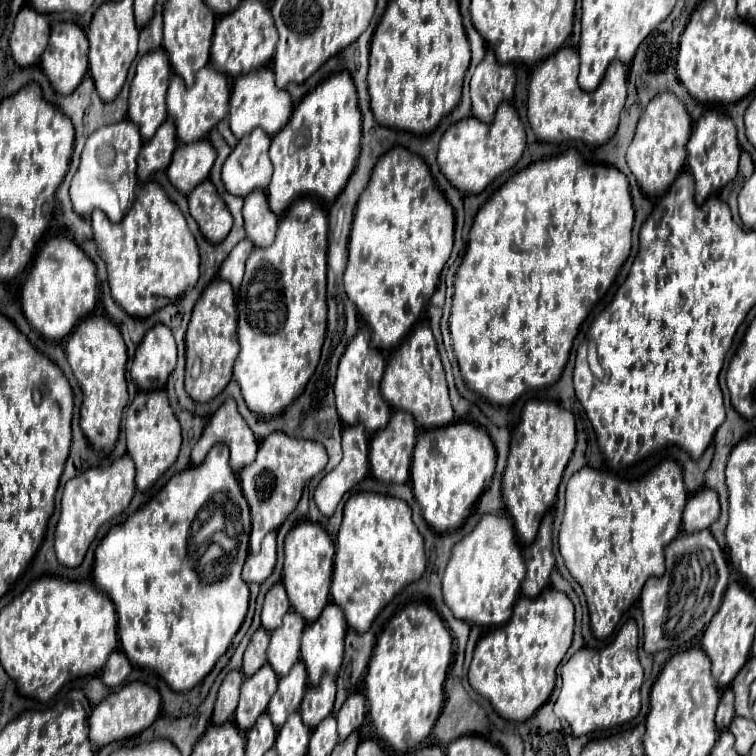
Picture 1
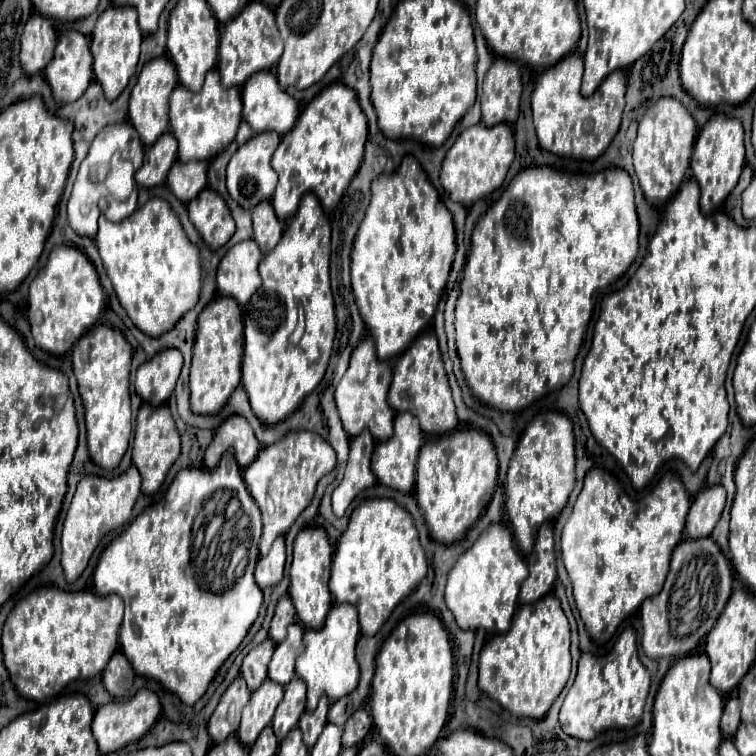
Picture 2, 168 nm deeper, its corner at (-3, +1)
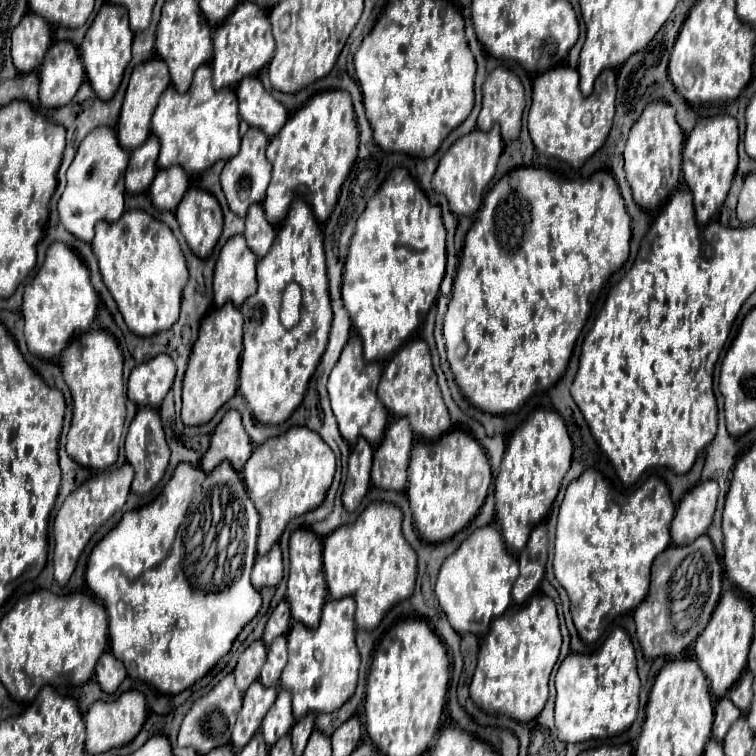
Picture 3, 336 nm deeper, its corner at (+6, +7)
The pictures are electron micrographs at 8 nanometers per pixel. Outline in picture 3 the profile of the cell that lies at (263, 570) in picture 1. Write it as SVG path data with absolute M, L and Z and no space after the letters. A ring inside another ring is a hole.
M273 544L273 548L267 552L267 556L257 556L251 572L251 582L255 588L263 586L277 586L283 576L283 560L279 544Z

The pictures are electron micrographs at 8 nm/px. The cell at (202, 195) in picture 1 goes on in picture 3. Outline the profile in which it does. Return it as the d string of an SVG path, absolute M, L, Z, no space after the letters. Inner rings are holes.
M189 188L175 216L189 248L199 258L207 258L223 230L223 212L217 198L207 190Z

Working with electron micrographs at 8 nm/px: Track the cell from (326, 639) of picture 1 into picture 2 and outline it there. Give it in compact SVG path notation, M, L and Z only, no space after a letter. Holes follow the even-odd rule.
M334 604L328 612L326 624L320 630L304 630L304 650L296 658L296 674L308 686L308 706L306 710L316 710L316 704L322 696L330 702L336 702L356 690L360 682L360 666L356 660L356 642L358 642L358 610L352 604Z

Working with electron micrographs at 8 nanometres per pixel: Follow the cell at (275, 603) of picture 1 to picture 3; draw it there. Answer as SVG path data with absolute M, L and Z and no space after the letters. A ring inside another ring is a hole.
M281 600L277 604L277 608L273 610L273 614L269 616L269 622L265 626L265 634L263 634L263 642L269 646L273 642L275 636L285 634L289 630L289 622L291 622L291 612L289 612L289 604L285 600Z

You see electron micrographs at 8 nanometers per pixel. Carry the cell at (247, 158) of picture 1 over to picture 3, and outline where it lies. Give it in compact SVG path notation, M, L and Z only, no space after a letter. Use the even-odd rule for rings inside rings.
M249 128L245 136L241 138L241 150L235 158L227 160L223 172L221 172L221 186L225 192L225 198L229 202L229 208L237 216L245 216L247 208L251 204L263 202L265 190L271 180L271 162L265 158L265 148L269 144L269 138L259 128Z

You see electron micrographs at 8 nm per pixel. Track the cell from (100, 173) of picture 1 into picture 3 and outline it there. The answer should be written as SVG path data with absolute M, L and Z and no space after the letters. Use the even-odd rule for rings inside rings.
M95 128L89 132L77 148L77 154L67 170L67 186L59 198L59 218L63 226L75 234L83 242L93 240L93 226L95 222L105 220L112 224L117 222L123 214L123 200L125 200L125 168L129 164L131 152L125 150L113 128Z

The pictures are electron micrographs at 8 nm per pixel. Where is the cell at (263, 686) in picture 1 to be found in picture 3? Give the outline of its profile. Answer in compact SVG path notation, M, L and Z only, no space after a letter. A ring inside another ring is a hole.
M259 680L251 684L251 688L243 696L243 706L237 712L237 722L231 734L231 744L235 748L243 748L251 736L259 730L263 716L271 708L271 704L277 698L275 686L263 686Z

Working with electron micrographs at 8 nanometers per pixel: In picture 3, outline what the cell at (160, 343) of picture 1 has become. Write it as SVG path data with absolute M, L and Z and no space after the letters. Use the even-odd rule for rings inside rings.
M159 354L133 368L127 382L127 396L145 408L159 408L169 392L175 376L175 362L167 354Z

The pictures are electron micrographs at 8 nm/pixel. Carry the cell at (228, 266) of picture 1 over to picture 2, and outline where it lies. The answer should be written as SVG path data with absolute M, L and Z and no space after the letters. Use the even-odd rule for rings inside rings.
M252 238L234 244L218 266L218 294L234 296L244 306L260 288L260 260L262 252Z

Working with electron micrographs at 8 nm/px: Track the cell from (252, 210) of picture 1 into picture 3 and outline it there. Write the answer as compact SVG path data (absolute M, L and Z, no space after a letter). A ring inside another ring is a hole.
M253 204L245 216L245 238L247 238L247 246L257 254L257 258L263 258L275 238L275 230L273 226L267 222L265 212L261 208L261 204Z

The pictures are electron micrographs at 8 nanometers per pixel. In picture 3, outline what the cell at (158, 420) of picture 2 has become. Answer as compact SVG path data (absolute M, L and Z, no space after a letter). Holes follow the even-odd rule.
M139 408L137 410L137 414L135 414L135 418L133 418L131 426L129 426L129 432L127 432L125 454L127 454L127 462L135 470L135 478L133 478L131 490L135 494L147 494L163 478L163 472L165 472L165 468L169 464L169 456L171 456L171 450L167 446L165 432L163 432L163 426L161 426L159 410L153 410L153 408Z

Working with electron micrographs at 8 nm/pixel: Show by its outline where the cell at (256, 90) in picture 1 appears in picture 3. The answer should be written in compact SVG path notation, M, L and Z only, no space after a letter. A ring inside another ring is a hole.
M247 76L247 80L241 80L237 86L237 98L239 98L239 116L255 128L261 128L269 138L283 128L287 122L287 110L285 106L275 100L261 84L257 76Z

